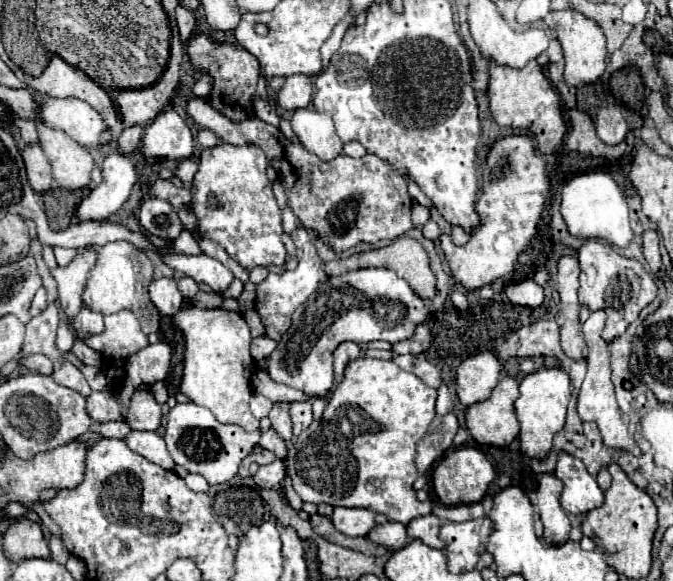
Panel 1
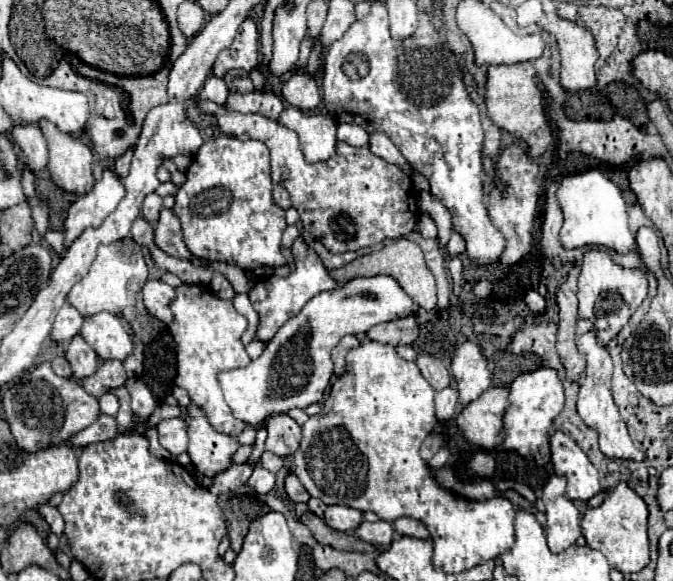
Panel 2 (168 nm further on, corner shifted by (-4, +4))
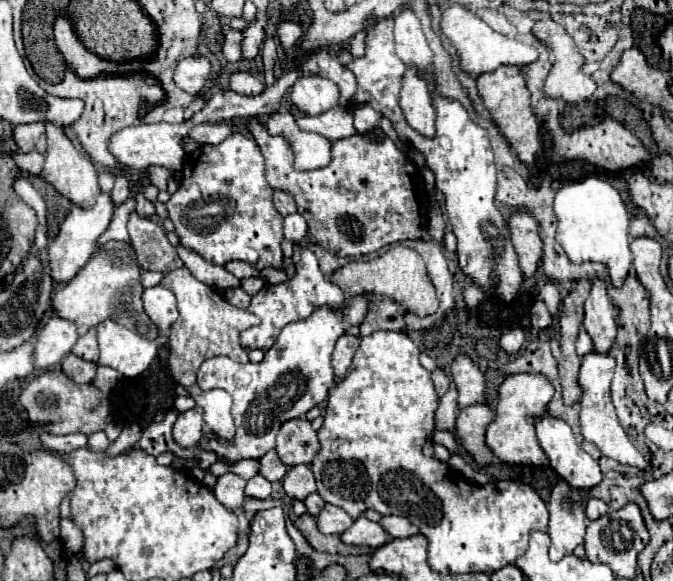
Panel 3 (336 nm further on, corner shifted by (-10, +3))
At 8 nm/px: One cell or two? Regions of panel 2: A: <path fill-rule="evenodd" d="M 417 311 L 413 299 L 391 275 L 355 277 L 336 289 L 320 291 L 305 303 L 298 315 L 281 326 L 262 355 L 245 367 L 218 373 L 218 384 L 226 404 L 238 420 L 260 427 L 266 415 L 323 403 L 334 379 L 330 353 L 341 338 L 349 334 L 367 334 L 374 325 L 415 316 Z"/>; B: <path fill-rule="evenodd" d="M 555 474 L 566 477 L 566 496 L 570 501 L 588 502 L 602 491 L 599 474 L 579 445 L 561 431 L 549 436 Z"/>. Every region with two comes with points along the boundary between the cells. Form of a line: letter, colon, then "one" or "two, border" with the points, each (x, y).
A: one
B: one

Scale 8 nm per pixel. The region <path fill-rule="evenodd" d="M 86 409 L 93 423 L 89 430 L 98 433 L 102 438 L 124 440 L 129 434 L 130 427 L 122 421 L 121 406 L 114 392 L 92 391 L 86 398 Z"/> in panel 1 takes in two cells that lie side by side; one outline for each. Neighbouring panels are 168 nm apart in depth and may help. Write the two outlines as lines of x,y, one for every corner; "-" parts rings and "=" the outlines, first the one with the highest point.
92,391
86,398
86,409
93,421
122,421
121,406
114,392
=
93,421
89,430
95,434
98,433
102,438
124,440
124,437
130,432
130,427
123,421
104,421
104,423

